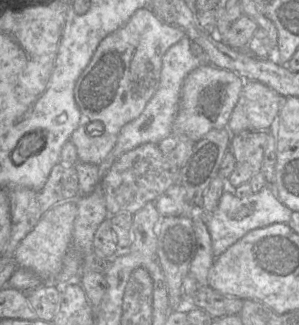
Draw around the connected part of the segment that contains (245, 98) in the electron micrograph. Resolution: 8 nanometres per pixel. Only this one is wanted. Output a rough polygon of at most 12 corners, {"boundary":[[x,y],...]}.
{"boundary":[[246,80],[227,128],[273,129],[282,96]]}

